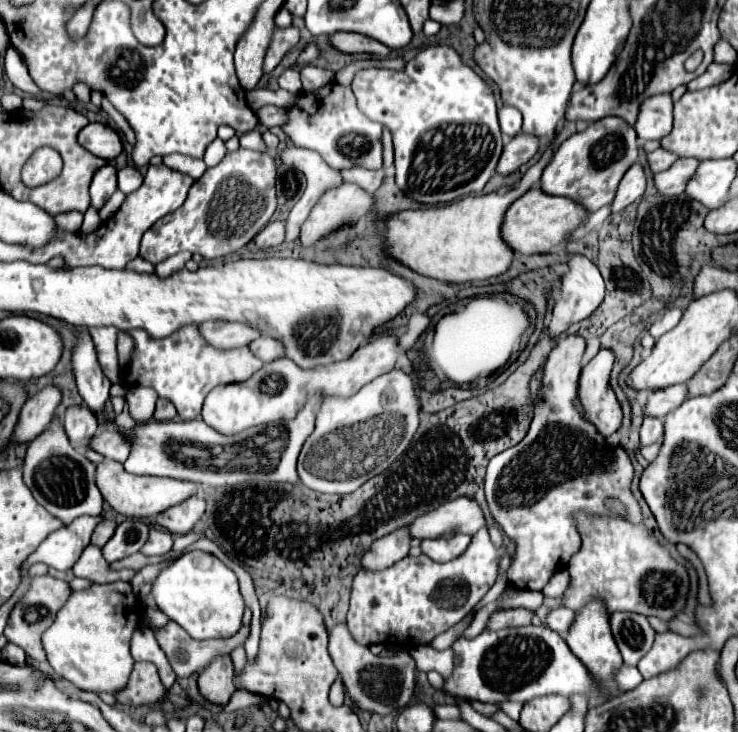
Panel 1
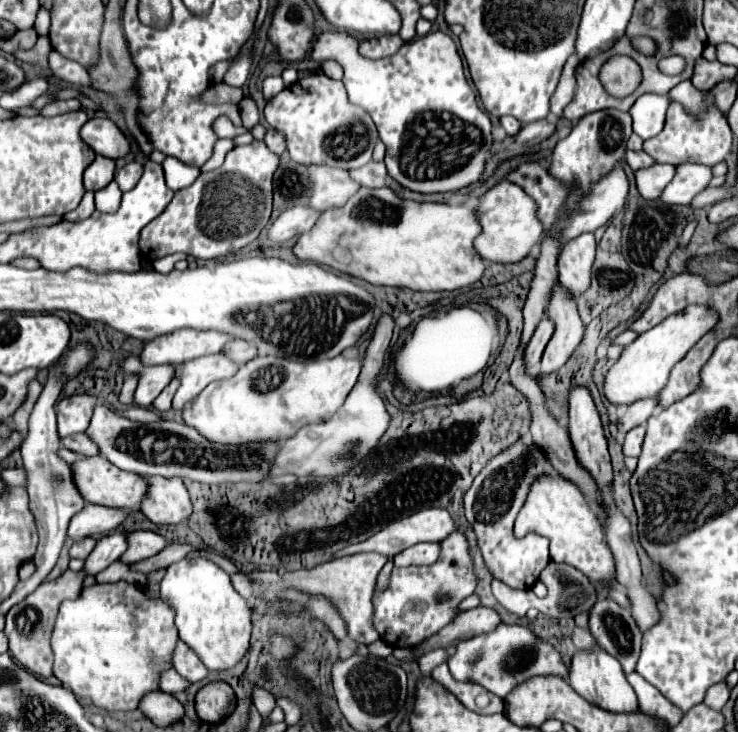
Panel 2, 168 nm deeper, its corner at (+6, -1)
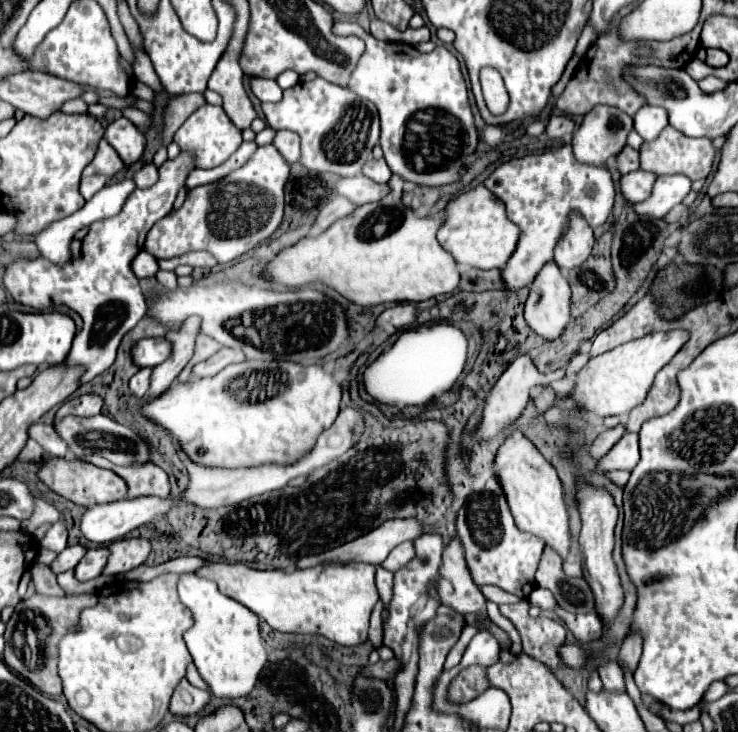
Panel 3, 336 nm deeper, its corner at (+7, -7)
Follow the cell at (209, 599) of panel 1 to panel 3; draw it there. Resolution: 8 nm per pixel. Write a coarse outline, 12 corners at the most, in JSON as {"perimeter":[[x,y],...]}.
{"perimeter":[[194,572],[184,642],[212,694],[248,696],[266,664],[258,616]]}

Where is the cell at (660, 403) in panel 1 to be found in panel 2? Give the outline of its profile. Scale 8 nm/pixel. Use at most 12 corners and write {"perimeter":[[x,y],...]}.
{"perimeter":[[657,398],[631,404],[617,424],[619,436],[645,424]]}

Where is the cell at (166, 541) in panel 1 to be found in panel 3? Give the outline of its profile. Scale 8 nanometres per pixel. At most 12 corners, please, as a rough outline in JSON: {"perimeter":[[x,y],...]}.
{"perimeter":[[146,538],[116,540],[110,546],[106,576],[130,572],[146,562]]}

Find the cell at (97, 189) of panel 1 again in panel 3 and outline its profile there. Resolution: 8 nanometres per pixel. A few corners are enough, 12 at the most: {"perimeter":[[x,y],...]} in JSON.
{"perimeter":[[100,140],[82,176],[114,176],[124,168],[116,150]]}

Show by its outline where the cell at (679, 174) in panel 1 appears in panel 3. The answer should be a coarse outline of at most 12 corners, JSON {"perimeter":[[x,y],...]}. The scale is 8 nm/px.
{"perimeter":[[636,170],[620,180],[628,202],[650,196],[658,176]]}

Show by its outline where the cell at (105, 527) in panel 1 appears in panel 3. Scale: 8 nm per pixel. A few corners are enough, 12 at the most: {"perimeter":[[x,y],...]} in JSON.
{"perimeter":[[80,544],[68,546],[52,562],[56,574],[66,572],[86,556]]}

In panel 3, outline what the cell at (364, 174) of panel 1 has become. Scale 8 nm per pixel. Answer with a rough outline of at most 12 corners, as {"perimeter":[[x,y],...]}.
{"perimeter":[[368,160],[362,174],[376,184],[386,184],[392,176],[382,160]]}

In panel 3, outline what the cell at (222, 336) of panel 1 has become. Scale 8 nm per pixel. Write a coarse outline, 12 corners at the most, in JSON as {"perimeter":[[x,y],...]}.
{"perimeter":[[164,336],[144,338],[132,348],[140,368],[162,364],[172,352]]}

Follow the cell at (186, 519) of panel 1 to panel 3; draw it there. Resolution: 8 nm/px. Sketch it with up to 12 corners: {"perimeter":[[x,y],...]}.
{"perimeter":[[100,456],[90,462],[116,472],[128,498],[168,498],[168,474],[156,464],[114,466]]}

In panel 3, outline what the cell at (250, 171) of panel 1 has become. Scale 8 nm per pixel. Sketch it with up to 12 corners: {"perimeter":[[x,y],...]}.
{"perimeter":[[272,144],[188,190],[144,250],[232,262],[280,226],[290,164]]}

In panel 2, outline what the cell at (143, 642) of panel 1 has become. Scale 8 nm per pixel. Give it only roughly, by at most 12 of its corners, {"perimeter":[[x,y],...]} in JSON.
{"perimeter":[[173,668],[161,678],[161,690],[173,696],[185,692],[191,682]]}

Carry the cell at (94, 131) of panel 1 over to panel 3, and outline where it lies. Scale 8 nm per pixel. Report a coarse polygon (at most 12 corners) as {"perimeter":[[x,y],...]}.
{"perimeter":[[126,118],[104,130],[126,166],[144,152],[144,134]]}

